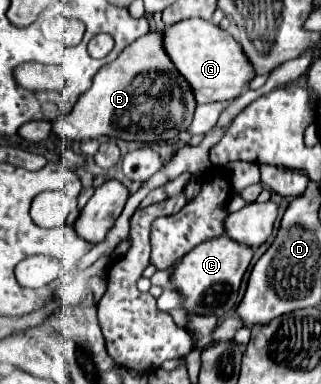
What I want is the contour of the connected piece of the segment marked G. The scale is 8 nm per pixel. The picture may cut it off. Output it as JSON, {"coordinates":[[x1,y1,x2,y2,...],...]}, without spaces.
{"coordinates":[[189,18,181,20,175,26,165,30,165,52,177,66,177,70,185,76,185,80,191,84,197,104,207,104,207,102,231,102,237,96,241,96,251,80,255,78,251,62,245,58,245,52,241,50,241,44,227,34,221,26,209,22,209,20,199,20,199,18]]}

